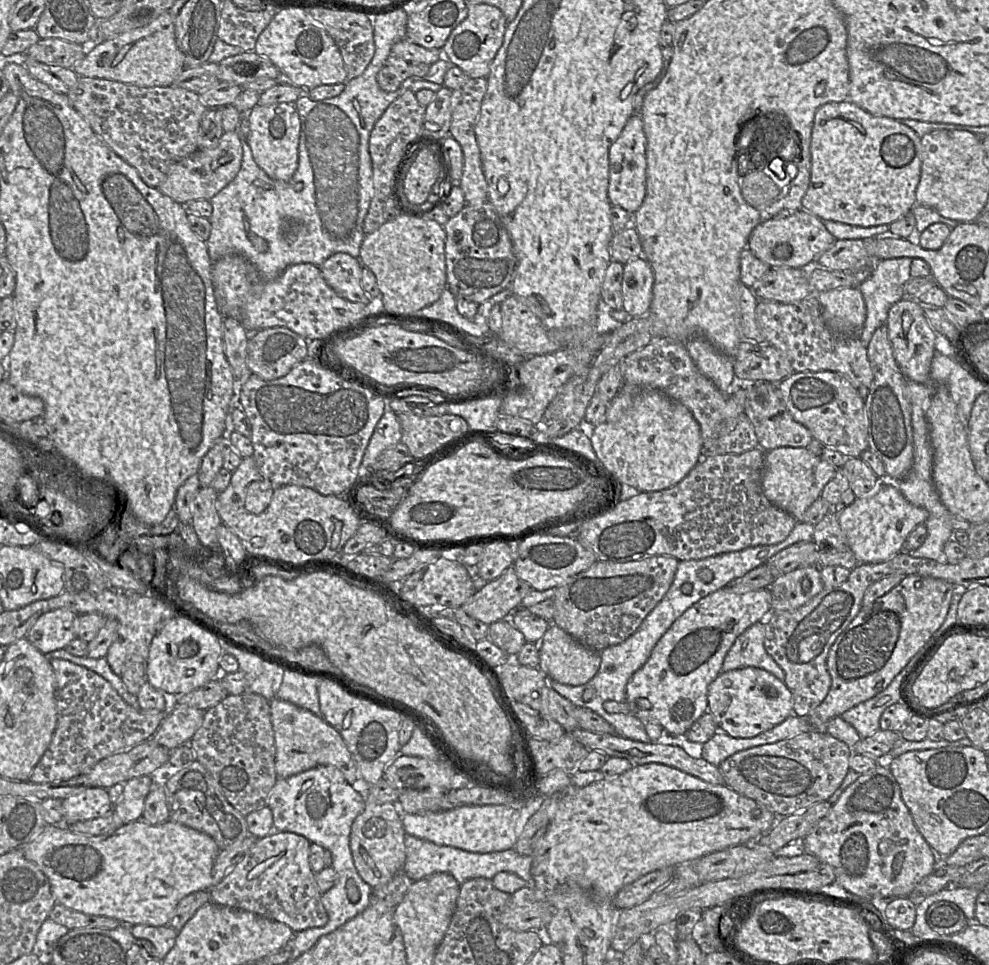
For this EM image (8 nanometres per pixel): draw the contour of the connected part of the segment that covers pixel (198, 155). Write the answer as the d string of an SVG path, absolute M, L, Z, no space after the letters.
M236 131L224 132L215 148L198 149L175 163L157 189L182 205L195 200L210 200L236 177L241 167L242 152Z

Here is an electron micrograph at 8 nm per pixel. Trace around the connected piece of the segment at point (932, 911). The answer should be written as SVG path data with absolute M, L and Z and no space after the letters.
M948 901L931 905L926 911L926 921L929 927L940 935L960 932L969 922L962 910L955 903Z

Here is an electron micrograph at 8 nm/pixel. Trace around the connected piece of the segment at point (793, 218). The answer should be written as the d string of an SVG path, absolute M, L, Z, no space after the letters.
M798 209L758 224L748 238L747 247L770 268L803 268L810 263L816 263L817 258L835 241L818 217L804 209Z

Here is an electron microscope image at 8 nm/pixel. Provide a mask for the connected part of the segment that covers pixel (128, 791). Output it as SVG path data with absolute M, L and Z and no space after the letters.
M154 775L140 776L127 781L122 797L113 807L122 825L142 819L147 795L156 779Z

